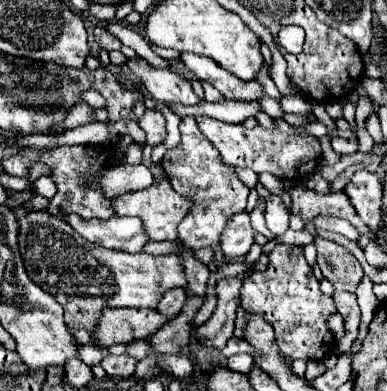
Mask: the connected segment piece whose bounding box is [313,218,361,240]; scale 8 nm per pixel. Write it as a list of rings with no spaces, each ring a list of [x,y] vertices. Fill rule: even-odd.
[[[323,218],[321,222],[313,222],[317,228],[321,230],[329,230],[329,232],[337,232],[337,234],[343,234],[347,236],[349,240],[357,240],[361,234],[345,220],[339,220],[339,218]]]

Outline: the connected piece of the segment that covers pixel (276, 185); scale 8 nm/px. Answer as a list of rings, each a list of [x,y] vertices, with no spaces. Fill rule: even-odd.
[[[259,174],[259,182],[261,182],[269,192],[277,192],[277,194],[281,194],[283,182],[281,182],[279,178],[275,178],[273,174]]]

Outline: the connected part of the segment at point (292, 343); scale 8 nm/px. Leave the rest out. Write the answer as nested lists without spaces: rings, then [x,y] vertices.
[[[275,246],[269,256],[269,268],[245,278],[241,288],[241,306],[249,312],[259,312],[275,328],[275,338],[283,356],[293,360],[321,360],[335,348],[335,338],[325,326],[327,316],[335,312],[333,298],[321,292],[319,280],[313,276],[301,246]]]

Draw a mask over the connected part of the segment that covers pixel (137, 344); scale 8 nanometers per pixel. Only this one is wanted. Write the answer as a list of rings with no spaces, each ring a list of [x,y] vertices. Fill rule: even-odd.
[[[133,340],[131,346],[129,346],[129,350],[127,350],[127,354],[131,354],[137,360],[145,358],[149,352],[151,352],[151,348],[149,348],[149,344],[145,340]]]

